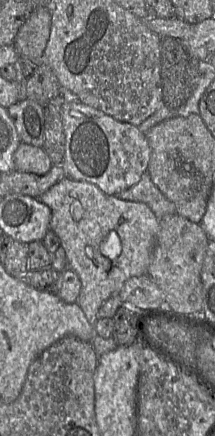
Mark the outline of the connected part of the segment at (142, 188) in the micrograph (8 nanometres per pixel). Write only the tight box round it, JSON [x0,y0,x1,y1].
[115,170,177,219]

